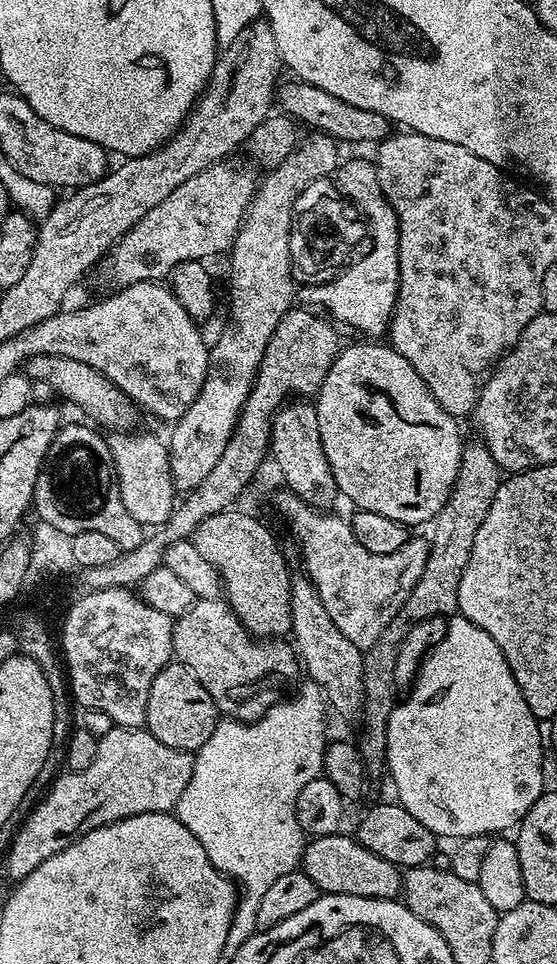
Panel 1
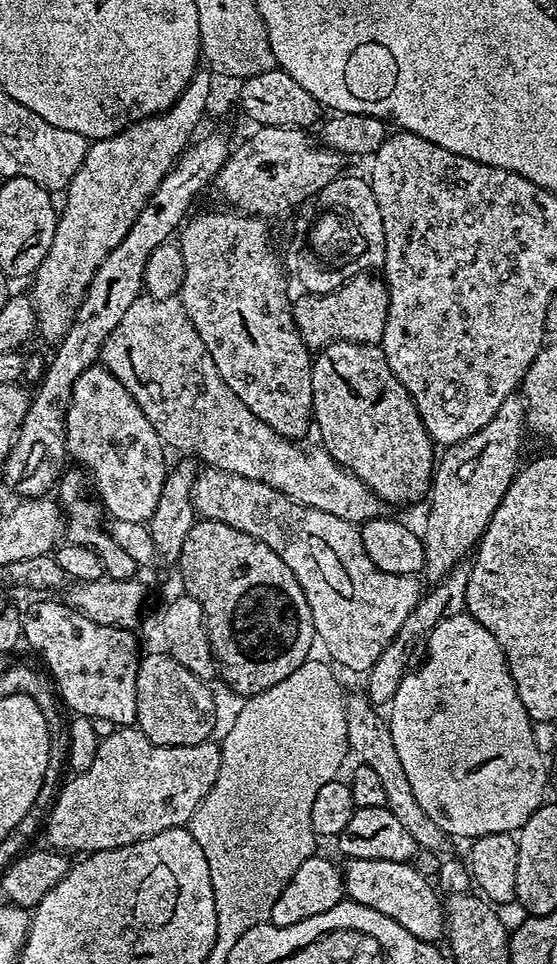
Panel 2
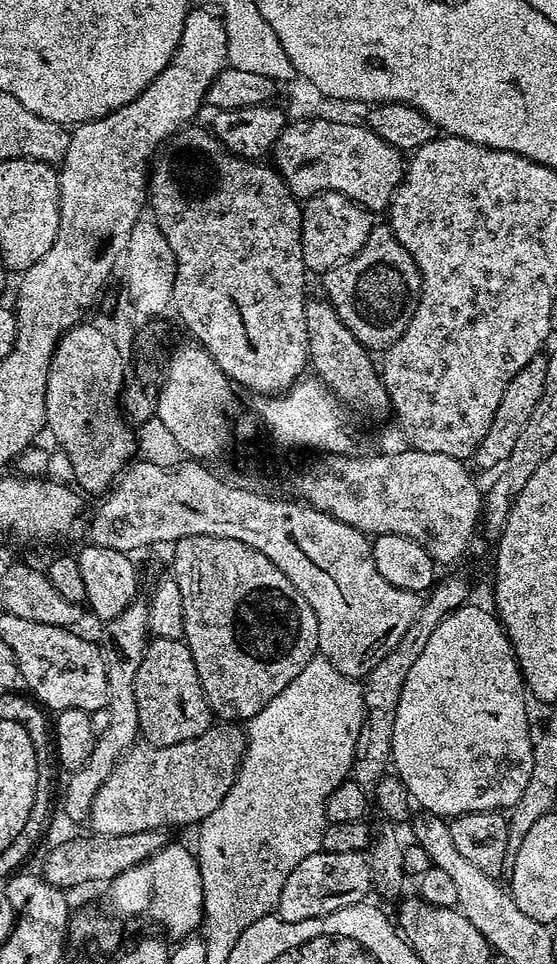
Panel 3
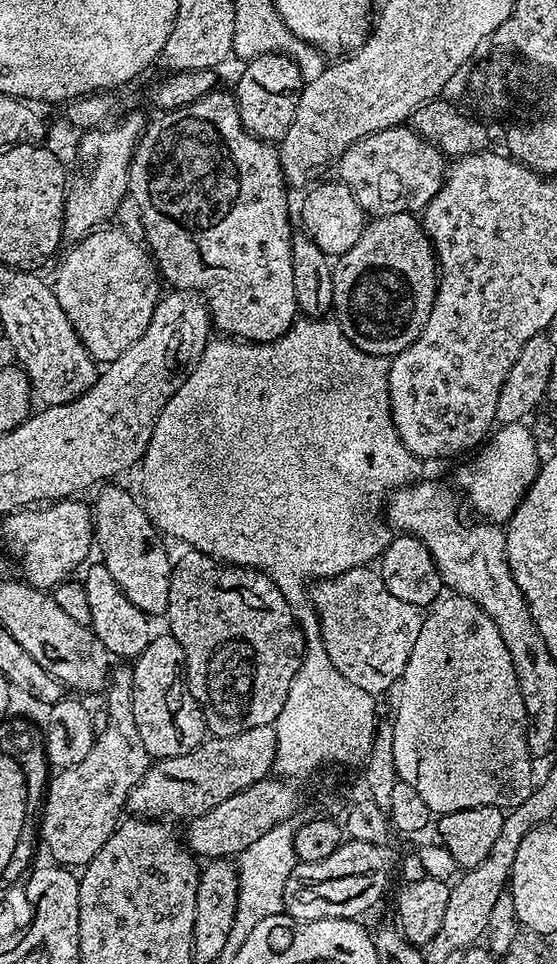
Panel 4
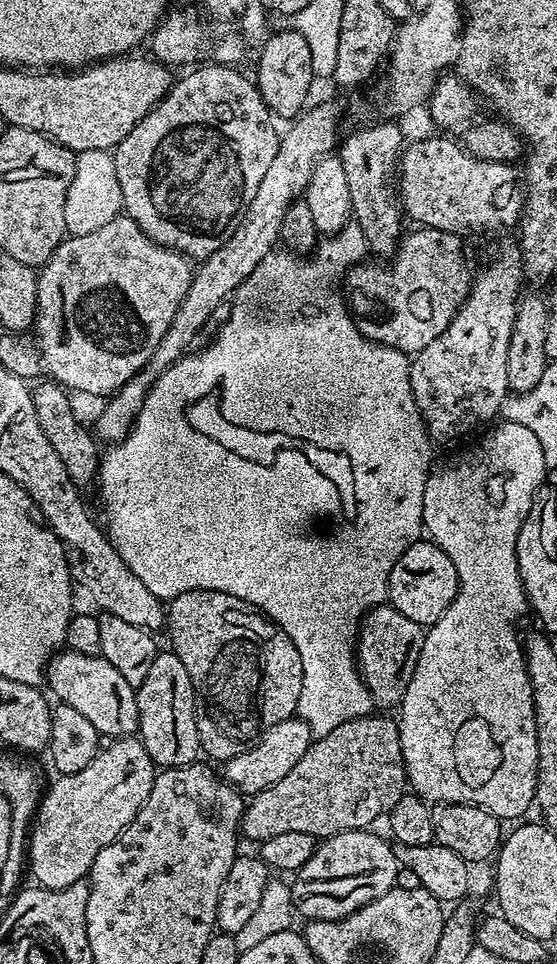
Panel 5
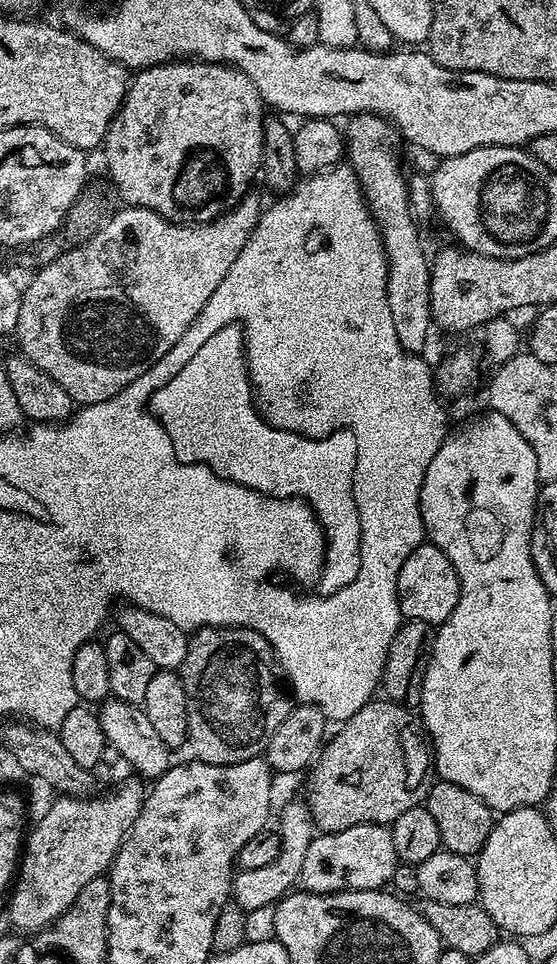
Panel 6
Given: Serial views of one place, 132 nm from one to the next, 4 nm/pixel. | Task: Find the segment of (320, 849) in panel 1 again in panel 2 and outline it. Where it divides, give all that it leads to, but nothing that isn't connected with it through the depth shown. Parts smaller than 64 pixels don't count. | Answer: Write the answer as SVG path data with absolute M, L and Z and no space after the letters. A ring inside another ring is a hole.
M358 858L348 860L343 865L342 871L347 899L355 904L370 906L370 910L378 910L378 914L386 914L386 918L394 918L394 922L398 922L402 930L410 930L410 934L414 934L419 940L436 942L439 941L439 936L441 939L445 935L444 907L441 897L433 881L429 877L418 874L412 863Z

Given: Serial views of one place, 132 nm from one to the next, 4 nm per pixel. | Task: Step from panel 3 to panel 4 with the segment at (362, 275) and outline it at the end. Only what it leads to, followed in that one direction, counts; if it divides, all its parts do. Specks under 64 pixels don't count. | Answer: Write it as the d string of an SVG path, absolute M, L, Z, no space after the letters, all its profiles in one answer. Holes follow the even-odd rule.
M399 212L369 219L358 242L354 242L354 246L350 246L350 250L346 250L346 254L339 256L332 265L334 319L342 334L346 334L346 338L350 338L350 342L367 356L397 356L414 342L414 338L418 338L422 326L426 326L426 318L430 318L434 295L433 281L428 281L428 271L434 268L432 243L424 233L423 223L414 217L412 212Z

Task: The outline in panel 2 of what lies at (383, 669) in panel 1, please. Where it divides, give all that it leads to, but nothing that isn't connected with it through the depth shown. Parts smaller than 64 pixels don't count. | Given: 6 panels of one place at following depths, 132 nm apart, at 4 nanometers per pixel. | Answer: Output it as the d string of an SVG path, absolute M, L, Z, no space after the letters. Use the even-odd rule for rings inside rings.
M513 394L498 406L494 418L470 438L449 444L439 453L432 474L428 517L422 527L424 542L423 579L435 582L443 578L455 564L461 563L484 537L486 526L498 510L506 490L521 467L520 443L526 433L528 409L523 395Z

